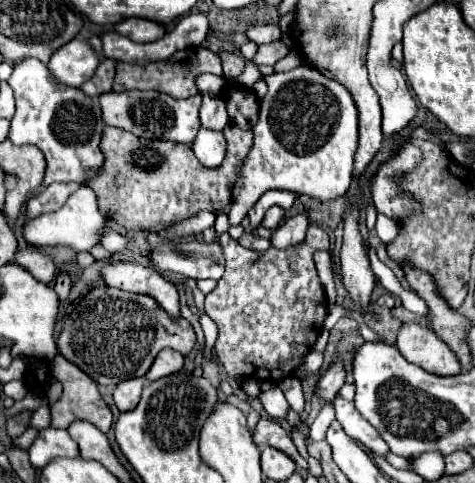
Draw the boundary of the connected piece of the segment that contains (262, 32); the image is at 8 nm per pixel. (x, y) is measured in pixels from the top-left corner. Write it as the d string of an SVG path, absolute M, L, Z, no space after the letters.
M253 25L247 29L247 37L257 45L271 43L273 39L281 39L281 29L277 25Z

